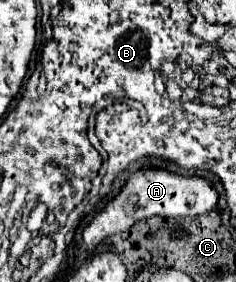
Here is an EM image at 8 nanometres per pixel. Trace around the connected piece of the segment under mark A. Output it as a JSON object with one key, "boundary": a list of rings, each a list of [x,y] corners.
{"boundary":[[[144,167],[140,171],[130,173],[128,181],[120,189],[120,193],[108,201],[100,213],[94,215],[94,219],[84,227],[84,241],[90,251],[94,251],[98,245],[106,241],[108,235],[114,235],[118,231],[130,229],[134,223],[148,219],[152,215],[162,217],[194,217],[204,215],[206,211],[212,211],[218,203],[218,193],[212,187],[212,181],[200,175],[180,175],[168,169],[160,167]]]}

